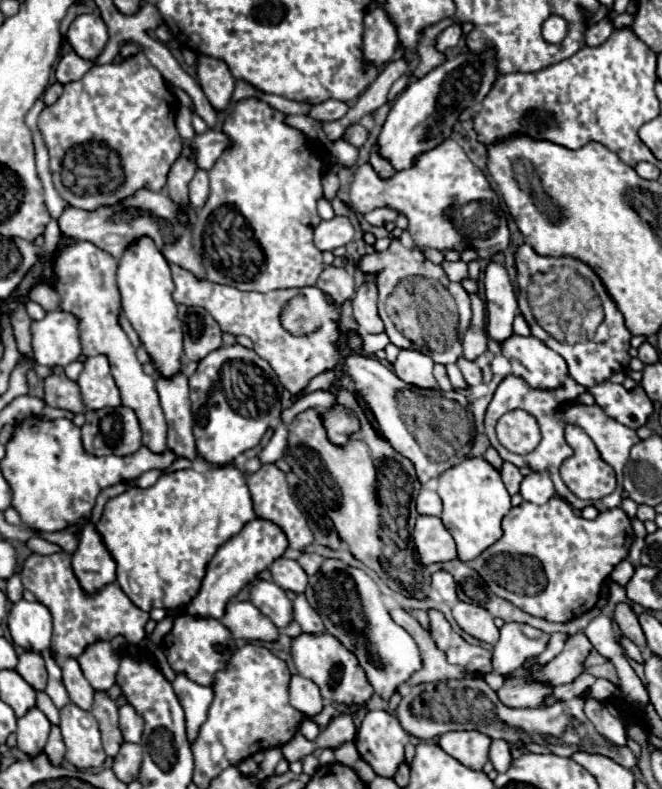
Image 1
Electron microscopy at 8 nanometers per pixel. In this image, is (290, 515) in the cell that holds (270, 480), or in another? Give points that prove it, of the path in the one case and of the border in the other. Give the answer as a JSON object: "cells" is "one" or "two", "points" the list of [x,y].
{"cells":"one","points":[[283,494]]}

